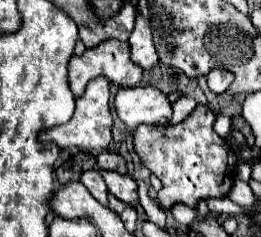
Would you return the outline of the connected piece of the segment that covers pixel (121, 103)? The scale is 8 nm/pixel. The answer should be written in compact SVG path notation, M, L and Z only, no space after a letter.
M154 86L120 88L114 106L118 118L130 130L140 124L168 124L172 120L172 106L168 96Z

